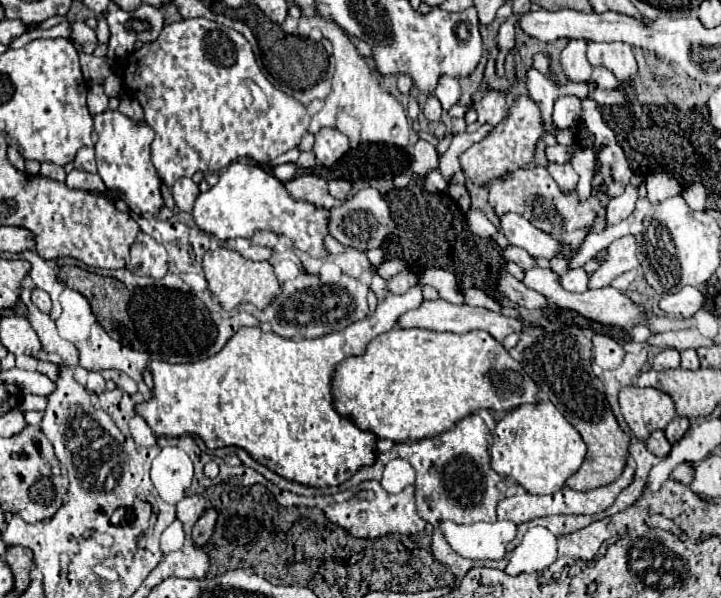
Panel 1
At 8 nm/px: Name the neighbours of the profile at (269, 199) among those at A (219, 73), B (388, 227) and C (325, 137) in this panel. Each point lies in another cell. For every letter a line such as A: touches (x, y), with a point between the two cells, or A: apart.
A: touches (230, 163)
B: touches (329, 221)
C: apart

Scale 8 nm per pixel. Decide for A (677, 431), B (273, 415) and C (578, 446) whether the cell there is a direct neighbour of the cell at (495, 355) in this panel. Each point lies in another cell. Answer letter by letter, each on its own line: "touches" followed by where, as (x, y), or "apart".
A: apart
B: touches (332, 393)
C: touches (521, 405)

